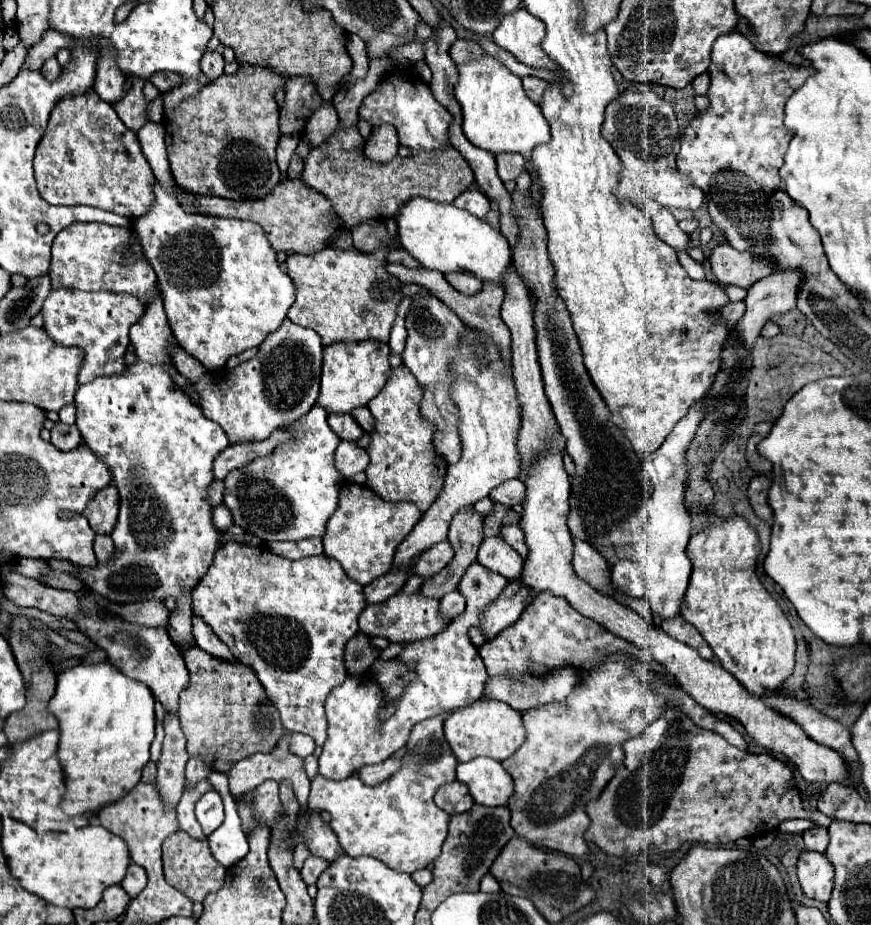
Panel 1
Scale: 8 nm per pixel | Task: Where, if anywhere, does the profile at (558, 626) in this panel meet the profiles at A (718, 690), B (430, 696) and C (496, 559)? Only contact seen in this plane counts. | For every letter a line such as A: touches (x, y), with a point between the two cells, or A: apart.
A: touches (611, 632)
B: touches (482, 661)
C: apart

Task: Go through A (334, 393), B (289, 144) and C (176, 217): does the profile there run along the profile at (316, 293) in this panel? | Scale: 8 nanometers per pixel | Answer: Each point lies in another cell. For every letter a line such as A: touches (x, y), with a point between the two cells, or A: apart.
A: touches (356, 341)
B: apart
C: touches (295, 293)

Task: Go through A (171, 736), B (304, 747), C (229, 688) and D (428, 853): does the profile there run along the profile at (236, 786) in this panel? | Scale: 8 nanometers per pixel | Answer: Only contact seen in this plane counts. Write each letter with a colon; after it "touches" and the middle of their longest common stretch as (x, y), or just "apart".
A: apart
B: touches (291, 751)
C: touches (255, 753)
D: touches (309, 792)

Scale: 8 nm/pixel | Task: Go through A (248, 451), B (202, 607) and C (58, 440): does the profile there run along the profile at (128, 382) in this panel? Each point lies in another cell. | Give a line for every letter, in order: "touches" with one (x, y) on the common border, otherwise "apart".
A: touches (214, 460)
B: touches (205, 573)
C: touches (80, 433)

